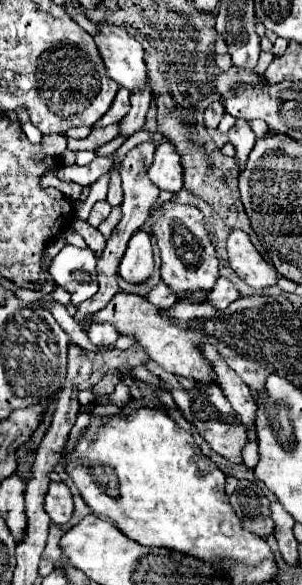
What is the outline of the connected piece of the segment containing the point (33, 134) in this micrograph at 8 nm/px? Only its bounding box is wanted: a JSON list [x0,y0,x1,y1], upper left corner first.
[17,112,43,144]

